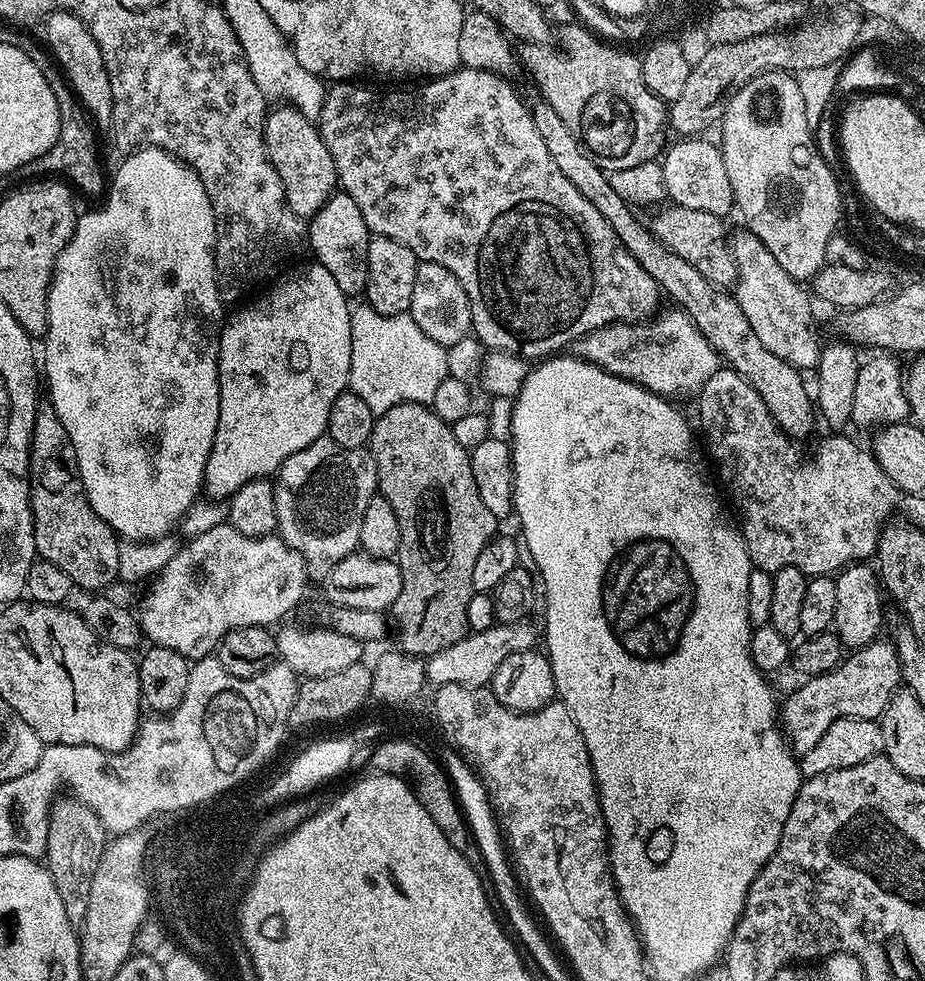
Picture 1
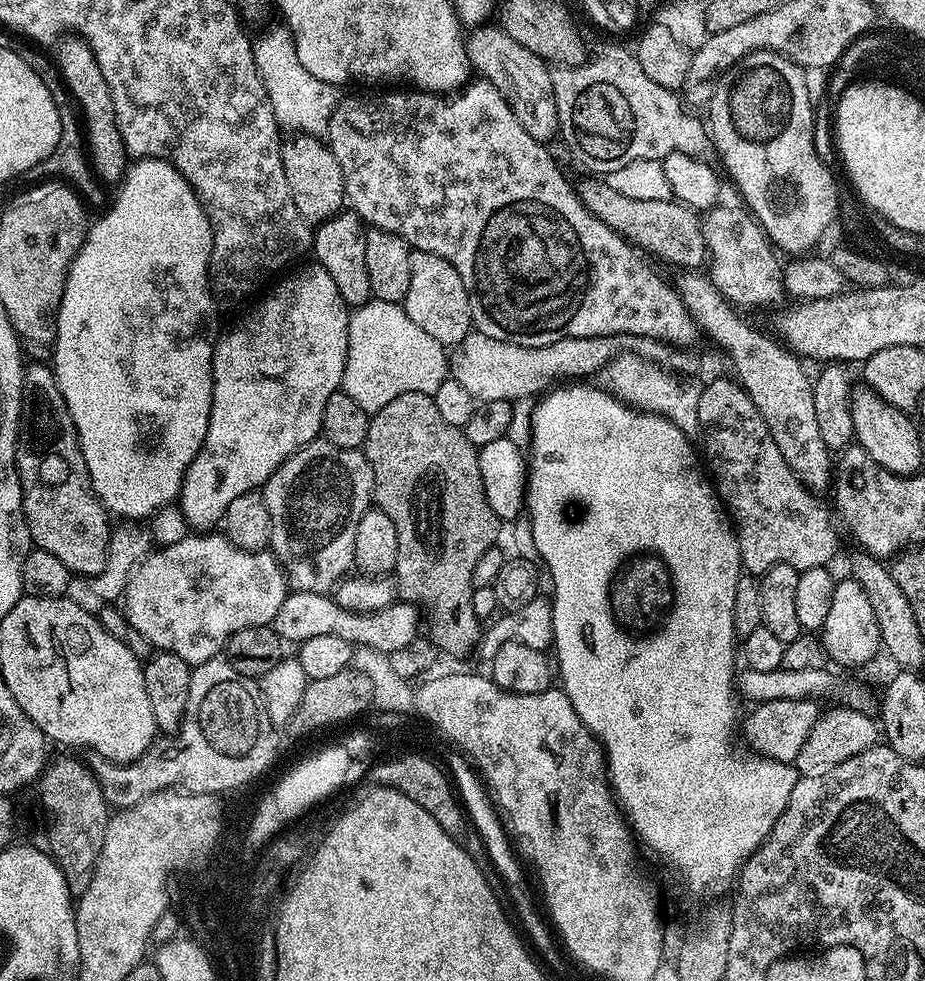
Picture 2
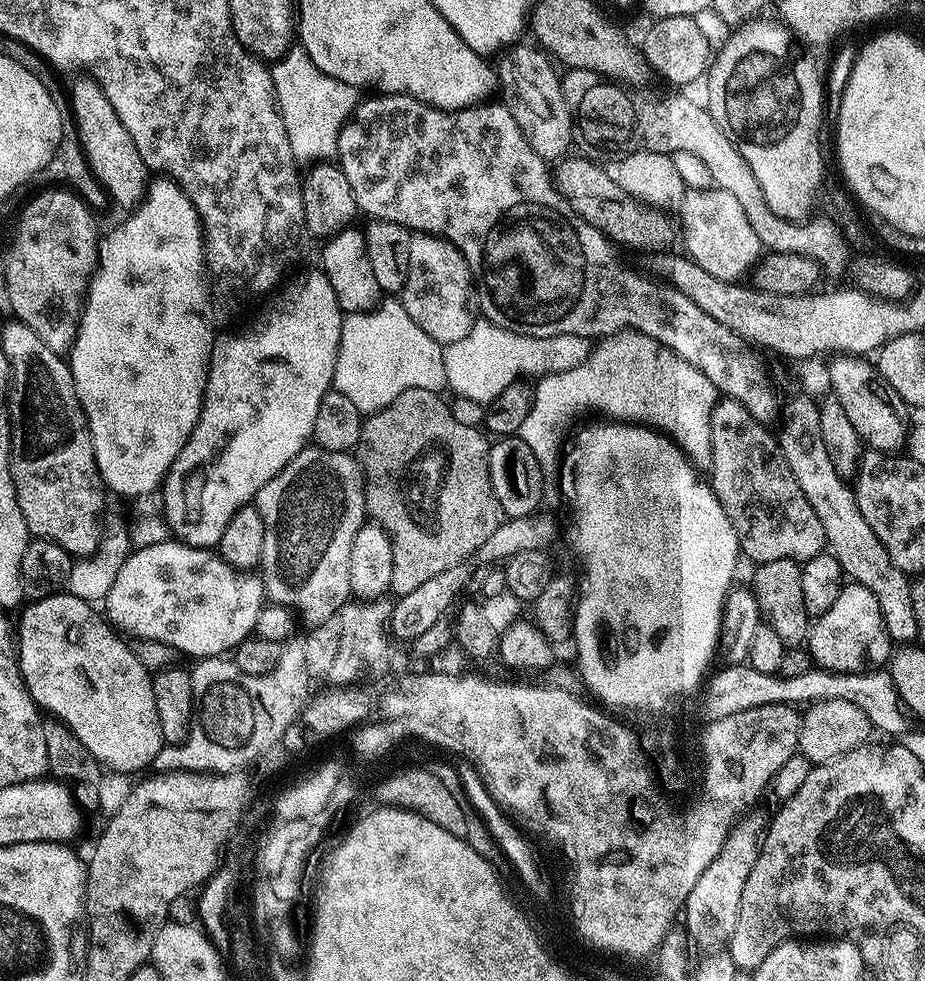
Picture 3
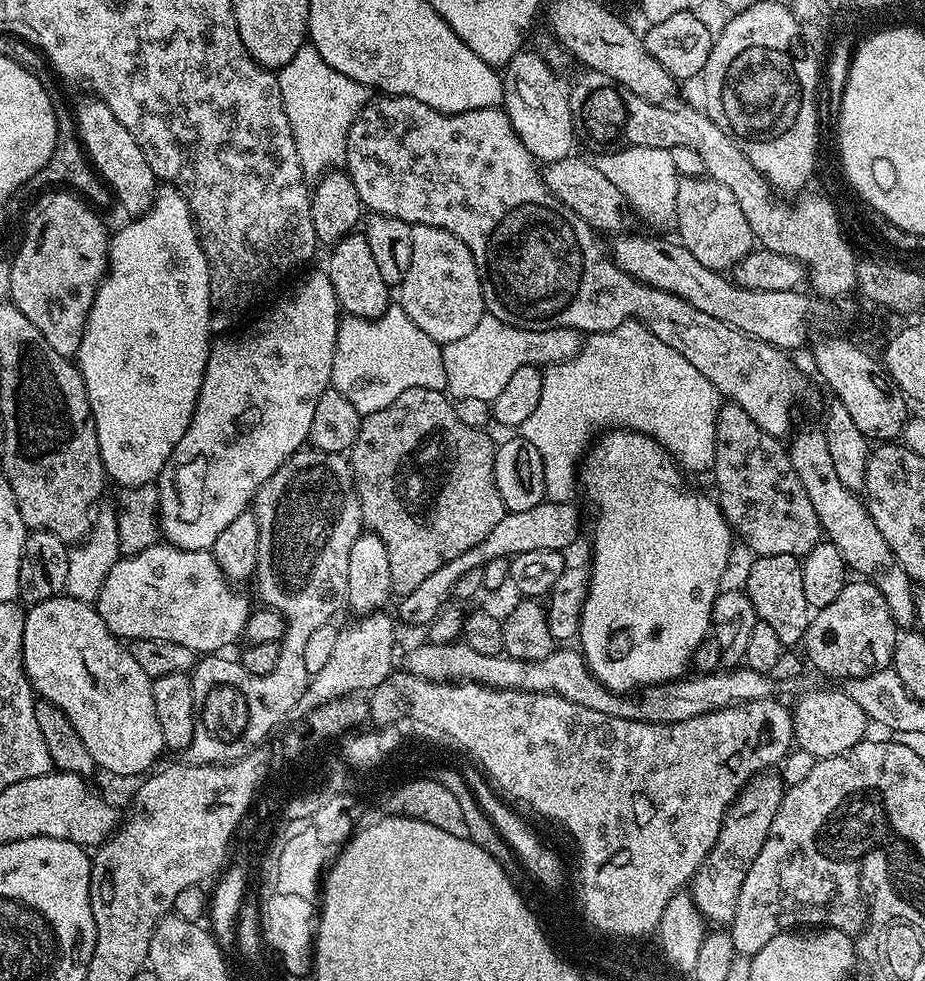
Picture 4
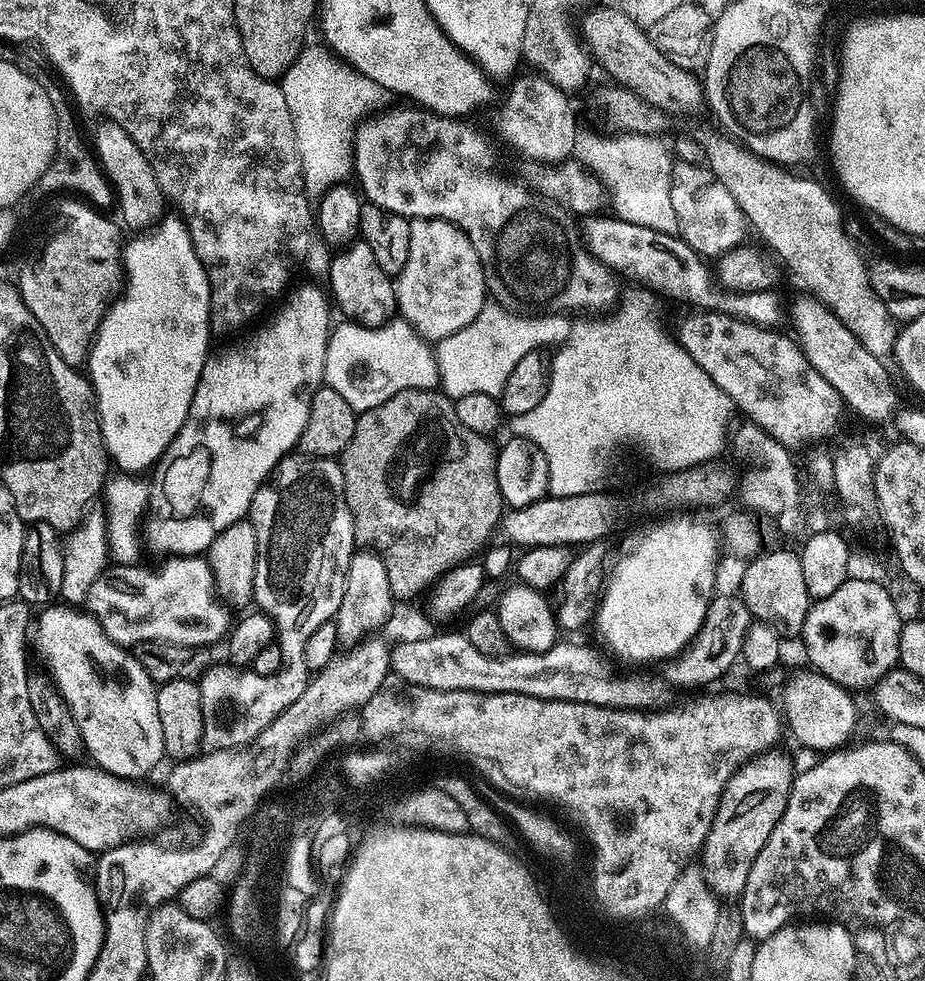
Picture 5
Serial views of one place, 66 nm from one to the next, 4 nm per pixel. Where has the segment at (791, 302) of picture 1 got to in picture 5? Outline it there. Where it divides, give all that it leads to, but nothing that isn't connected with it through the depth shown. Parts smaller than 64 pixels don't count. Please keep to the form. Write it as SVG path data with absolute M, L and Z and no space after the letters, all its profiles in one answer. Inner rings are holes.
M681 159L673 163L670 203L674 205L674 214L678 214L680 239L686 241L699 256L719 258L745 243L746 221L743 210L738 202L734 202L730 190L726 190L711 168L704 164L691 164Z

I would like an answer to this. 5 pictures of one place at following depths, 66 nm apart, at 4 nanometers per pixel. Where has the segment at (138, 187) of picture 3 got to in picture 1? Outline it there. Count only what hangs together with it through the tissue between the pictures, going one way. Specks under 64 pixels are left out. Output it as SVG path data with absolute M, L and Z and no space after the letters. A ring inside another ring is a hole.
M49 12L42 27L43 43L51 59L56 61L85 112L97 112L98 115L107 117L114 106L114 98L110 90L110 74L106 74L106 62L102 62L102 50L98 50L94 34L90 34L88 27L72 12Z

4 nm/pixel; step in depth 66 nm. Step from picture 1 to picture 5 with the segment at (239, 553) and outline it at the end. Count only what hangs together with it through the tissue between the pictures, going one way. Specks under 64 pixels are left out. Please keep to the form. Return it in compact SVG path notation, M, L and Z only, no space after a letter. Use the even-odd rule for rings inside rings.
M203 555L174 556L163 561L161 568L140 568L117 564L107 578L90 586L86 601L87 611L106 630L109 638L121 646L135 646L144 640L161 640L182 647L203 648L223 641L230 631L229 609L218 599L212 571Z

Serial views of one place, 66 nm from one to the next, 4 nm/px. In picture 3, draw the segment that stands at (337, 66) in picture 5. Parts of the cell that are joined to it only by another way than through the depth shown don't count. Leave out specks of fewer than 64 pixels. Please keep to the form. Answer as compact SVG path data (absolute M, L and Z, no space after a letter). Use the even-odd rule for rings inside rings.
M299 44L291 45L271 65L270 71L280 117L286 126L291 152L297 161L324 162L333 159L336 156L340 127L351 119L352 112L359 103L358 90L352 85L322 74Z

